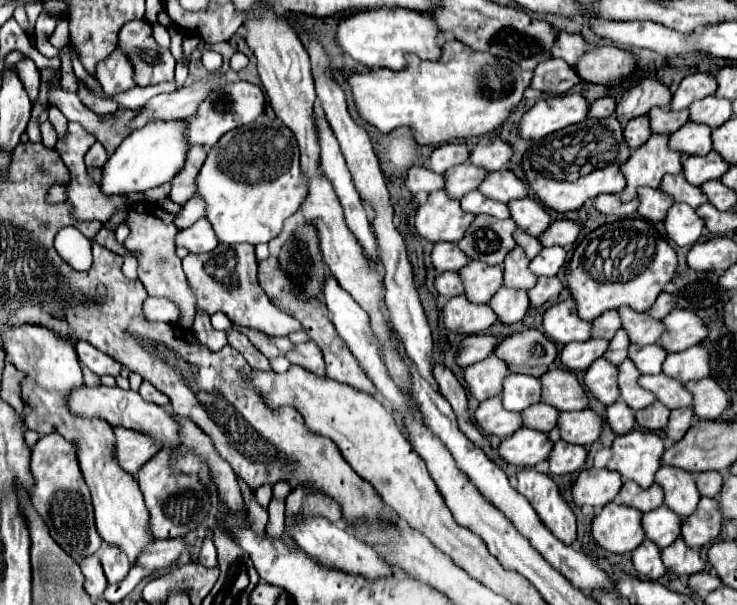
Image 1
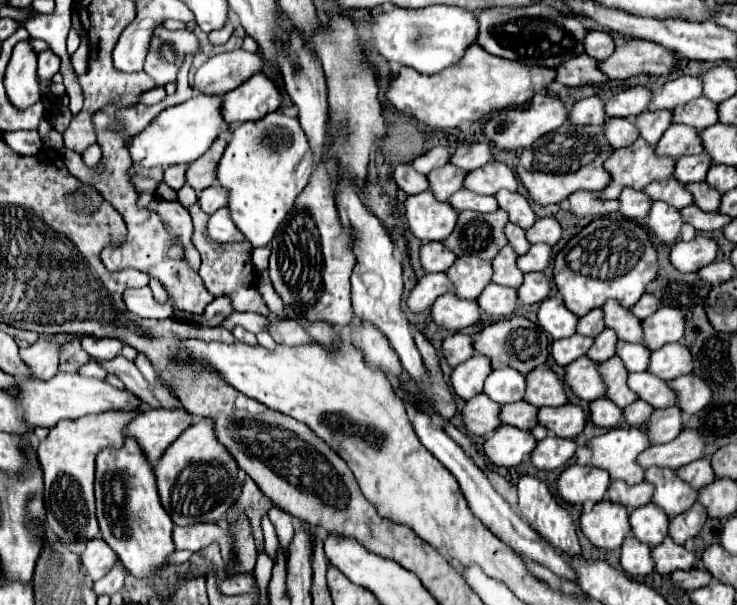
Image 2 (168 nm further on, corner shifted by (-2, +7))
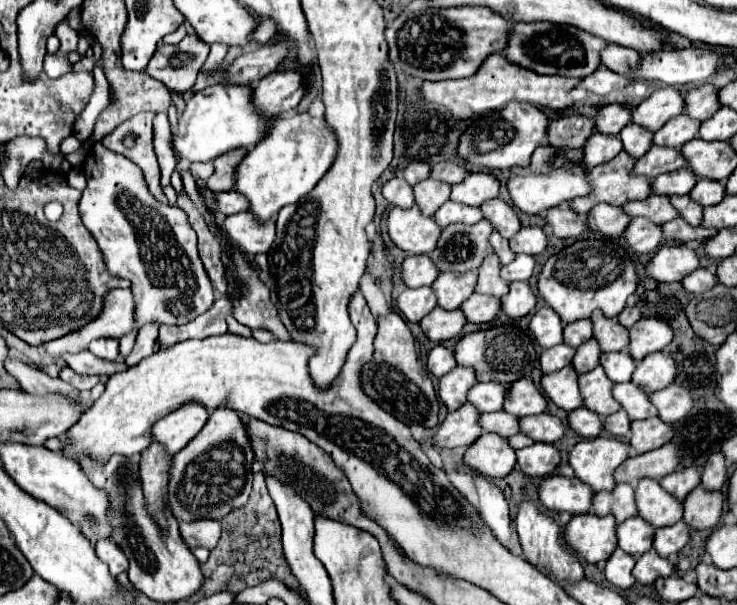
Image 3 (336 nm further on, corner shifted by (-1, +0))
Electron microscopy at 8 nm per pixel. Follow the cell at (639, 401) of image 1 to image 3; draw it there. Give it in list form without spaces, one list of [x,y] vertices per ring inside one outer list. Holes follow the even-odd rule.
[[[595,367],[593,371],[579,375],[579,387],[585,407],[595,411],[603,419],[611,413],[617,413],[621,405],[617,405],[617,401],[613,399],[613,385],[615,383],[609,381],[609,377],[605,377],[605,369],[601,367]]]

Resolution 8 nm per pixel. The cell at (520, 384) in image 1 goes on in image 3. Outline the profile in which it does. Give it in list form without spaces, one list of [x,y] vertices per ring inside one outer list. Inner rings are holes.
[[[477,383],[471,387],[467,401],[473,403],[481,413],[489,411],[501,411],[505,403],[505,391],[509,391],[509,385],[501,383]]]

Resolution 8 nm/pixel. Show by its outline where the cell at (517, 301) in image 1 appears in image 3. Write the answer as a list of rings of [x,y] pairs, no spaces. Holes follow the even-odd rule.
[[[473,293],[461,305],[461,311],[465,313],[469,323],[491,323],[501,313],[501,299]]]

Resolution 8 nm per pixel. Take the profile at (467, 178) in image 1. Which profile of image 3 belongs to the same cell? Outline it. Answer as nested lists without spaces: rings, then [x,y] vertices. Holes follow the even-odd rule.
[[[425,179],[425,181],[419,181],[413,187],[413,191],[415,191],[415,203],[419,205],[421,213],[431,217],[449,199],[451,185],[437,179]]]

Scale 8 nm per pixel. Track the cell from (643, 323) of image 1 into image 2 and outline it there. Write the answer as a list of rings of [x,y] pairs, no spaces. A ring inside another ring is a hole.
[[[606,300],[602,304],[602,312],[604,324],[616,332],[618,340],[642,342],[642,322],[634,314],[630,314],[628,308],[618,306],[618,302],[614,300]]]

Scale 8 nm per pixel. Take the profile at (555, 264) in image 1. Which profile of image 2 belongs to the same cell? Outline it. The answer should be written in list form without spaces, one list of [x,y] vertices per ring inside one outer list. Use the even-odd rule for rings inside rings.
[[[534,244],[530,246],[530,250],[518,258],[516,266],[520,266],[522,272],[542,272],[550,262],[550,246],[542,246],[542,244]]]

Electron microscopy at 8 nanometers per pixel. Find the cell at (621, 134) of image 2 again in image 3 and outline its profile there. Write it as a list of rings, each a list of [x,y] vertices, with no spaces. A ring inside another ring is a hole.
[[[595,131],[595,133],[589,137],[589,141],[585,143],[583,165],[589,169],[589,167],[595,167],[595,165],[607,163],[607,161],[611,161],[621,149],[623,149],[623,145],[621,145],[621,139],[619,139],[617,135],[605,135],[605,133]]]

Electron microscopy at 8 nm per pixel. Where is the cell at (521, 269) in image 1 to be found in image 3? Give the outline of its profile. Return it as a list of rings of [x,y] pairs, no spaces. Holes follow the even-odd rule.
[[[489,255],[483,265],[479,267],[479,281],[477,281],[477,293],[503,297],[509,291],[509,283],[501,281],[501,261],[497,261],[497,255]]]

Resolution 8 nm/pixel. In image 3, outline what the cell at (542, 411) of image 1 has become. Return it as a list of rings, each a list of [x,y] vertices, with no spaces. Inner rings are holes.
[[[495,411],[495,413],[483,413],[479,419],[481,427],[491,433],[499,433],[501,437],[513,437],[517,435],[519,429],[519,417],[513,417],[511,413]]]

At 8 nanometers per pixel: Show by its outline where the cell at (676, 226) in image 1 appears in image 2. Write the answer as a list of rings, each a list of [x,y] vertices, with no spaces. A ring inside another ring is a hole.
[[[652,202],[646,226],[648,230],[664,244],[674,244],[680,228],[682,228],[682,218],[678,218],[678,210],[666,206],[664,202]]]

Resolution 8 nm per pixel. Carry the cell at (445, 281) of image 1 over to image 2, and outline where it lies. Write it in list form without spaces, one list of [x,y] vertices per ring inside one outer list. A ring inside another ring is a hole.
[[[444,272],[436,274],[424,274],[418,284],[412,288],[412,292],[406,298],[406,306],[412,312],[424,312],[428,306],[434,304],[434,300],[446,292],[452,292],[450,280],[446,278]]]

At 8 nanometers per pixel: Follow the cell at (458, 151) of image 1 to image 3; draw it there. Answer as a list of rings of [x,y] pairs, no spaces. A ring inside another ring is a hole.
[[[413,161],[407,165],[407,169],[403,171],[403,177],[409,185],[415,185],[423,179],[427,179],[431,175],[431,165],[429,163],[423,163],[423,161]]]

